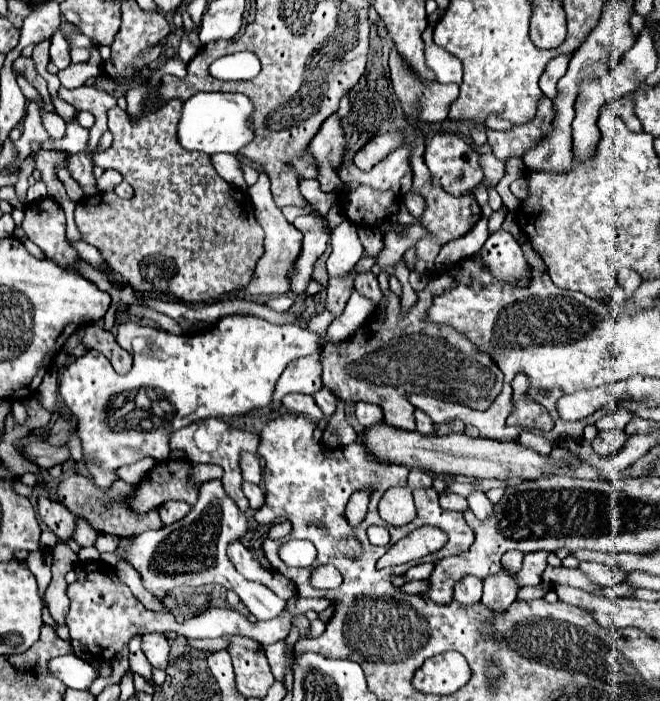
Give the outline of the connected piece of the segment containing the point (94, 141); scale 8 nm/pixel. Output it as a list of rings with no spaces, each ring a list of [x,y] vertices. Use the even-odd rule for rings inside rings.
[[[60,87],[58,97],[76,107],[78,111],[90,111],[96,117],[96,125],[90,129],[88,139],[88,147],[96,149],[102,133],[106,131],[106,113],[116,105],[116,97],[96,87],[78,87],[78,89]]]

